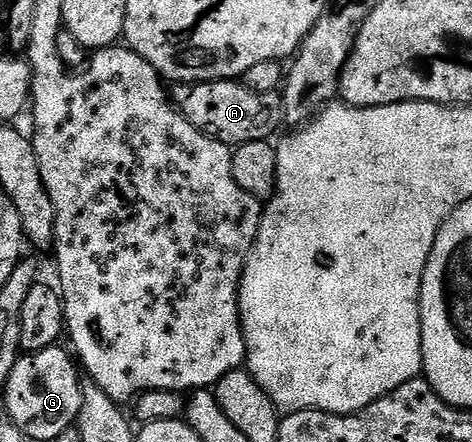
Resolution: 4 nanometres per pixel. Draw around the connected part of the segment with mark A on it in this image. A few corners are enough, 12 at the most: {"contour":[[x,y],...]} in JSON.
{"contour":[[217,79],[175,86],[172,102],[206,135],[273,140],[281,94]]}

